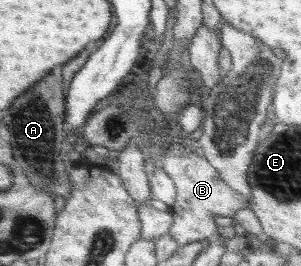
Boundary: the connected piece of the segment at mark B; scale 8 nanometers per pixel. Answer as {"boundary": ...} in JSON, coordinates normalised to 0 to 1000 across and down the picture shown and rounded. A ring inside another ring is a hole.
{"boundary":[[[575,530],[571,568],[558,568],[545,583],[532,635],[565,662],[585,711],[585,752],[561,778],[575,842],[558,876],[598,925],[711,895],[721,883],[724,857],[724,846],[711,835],[711,812],[734,808],[781,820],[784,801],[804,801],[821,782],[821,763],[804,748],[804,733],[751,695],[711,624],[615,541]]]}

